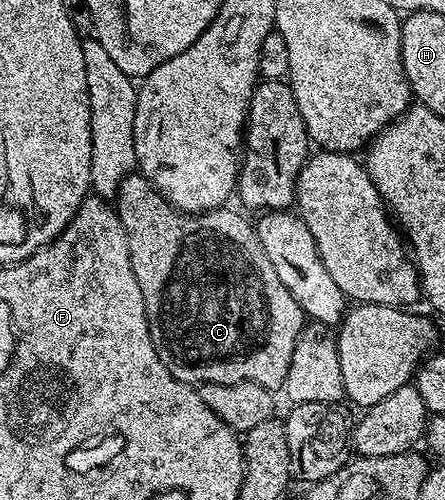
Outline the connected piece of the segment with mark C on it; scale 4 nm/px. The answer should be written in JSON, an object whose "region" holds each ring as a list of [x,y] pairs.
{"region":[[[140,172],[129,173],[119,184],[115,197],[115,209],[123,228],[127,232],[127,252],[131,252],[131,272],[135,272],[135,280],[139,283],[139,292],[143,292],[143,308],[147,316],[147,324],[151,332],[151,344],[155,344],[155,352],[159,352],[159,360],[175,376],[175,380],[200,384],[235,384],[236,382],[254,382],[263,388],[277,392],[282,389],[287,380],[287,368],[291,368],[291,352],[295,352],[295,344],[299,340],[302,330],[307,325],[307,315],[303,308],[283,288],[283,280],[279,280],[271,260],[267,260],[267,252],[263,252],[263,244],[259,240],[256,229],[244,218],[244,213],[236,214],[230,208],[207,210],[199,214],[178,212],[163,195],[153,187],[149,179]]]}

